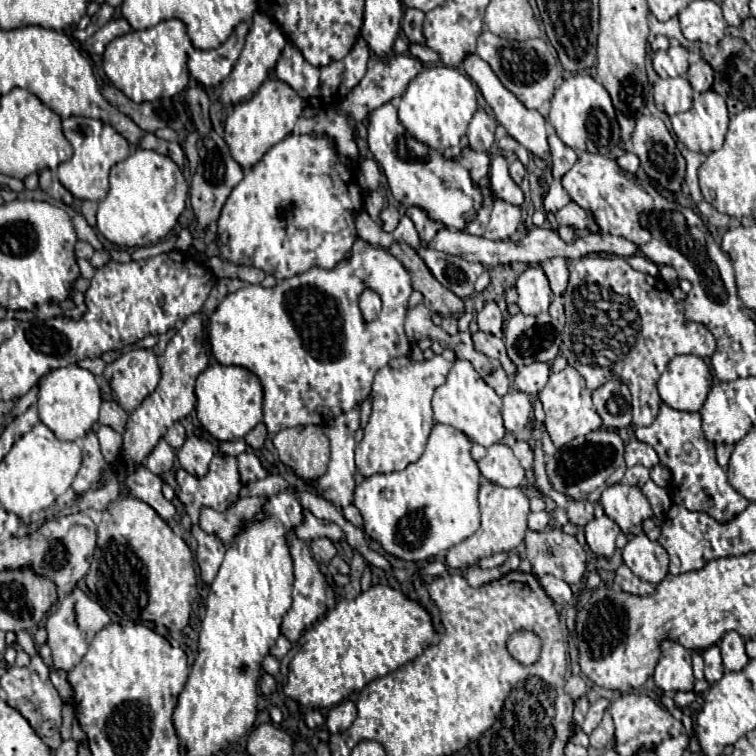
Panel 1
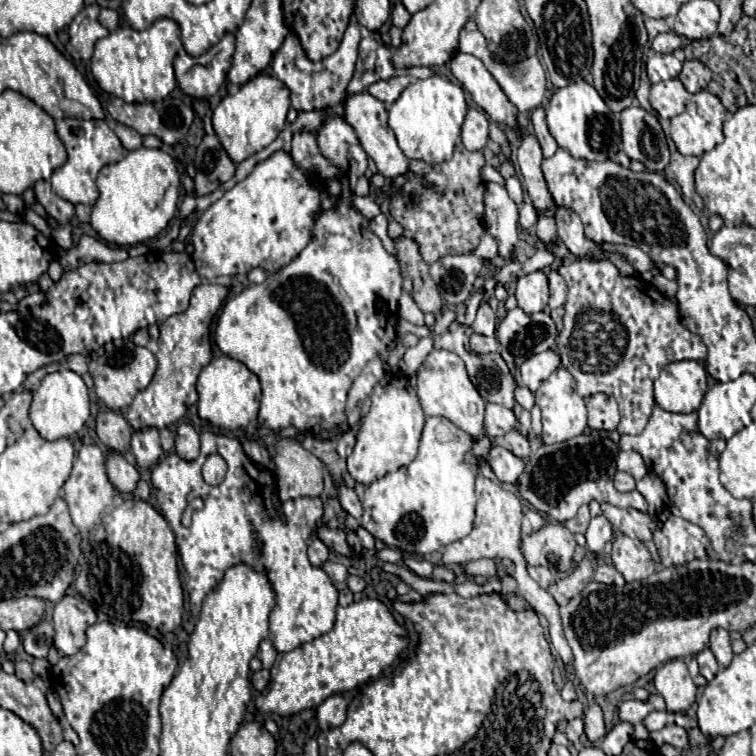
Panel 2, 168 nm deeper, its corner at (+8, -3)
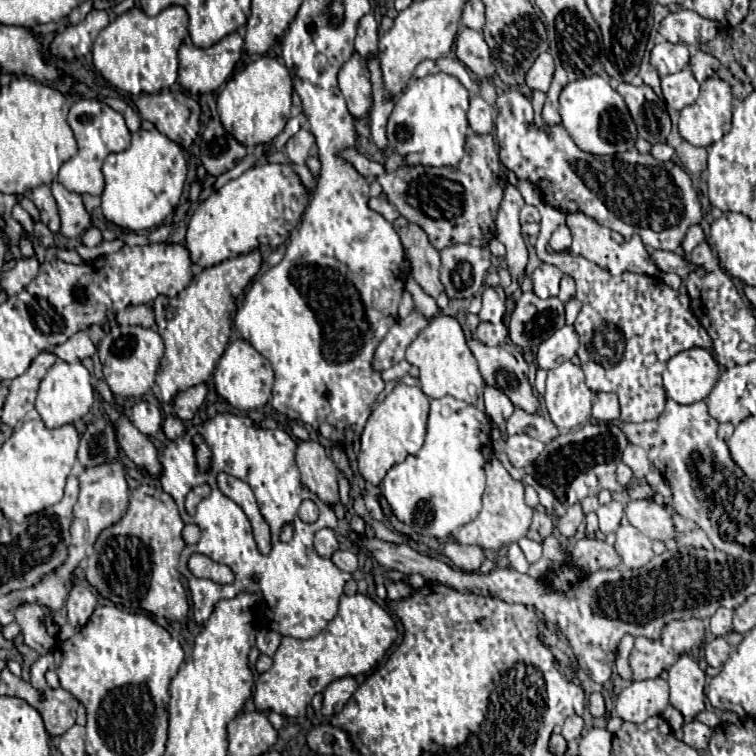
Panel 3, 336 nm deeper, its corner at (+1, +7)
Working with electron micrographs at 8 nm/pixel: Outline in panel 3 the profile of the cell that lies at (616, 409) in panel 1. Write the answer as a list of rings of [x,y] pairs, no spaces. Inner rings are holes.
[[[598,392],[592,400],[592,418],[610,422],[610,420],[616,420],[618,416],[620,416],[618,398],[608,392]]]

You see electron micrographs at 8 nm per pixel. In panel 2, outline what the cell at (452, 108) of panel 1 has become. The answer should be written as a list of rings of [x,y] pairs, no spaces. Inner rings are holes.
[[[433,74],[431,78],[425,80],[417,80],[413,84],[409,84],[397,102],[393,102],[393,106],[389,108],[389,128],[395,132],[399,148],[405,152],[405,156],[409,160],[425,160],[429,164],[437,164],[439,160],[449,160],[453,154],[453,148],[459,140],[461,134],[461,124],[463,118],[467,114],[467,102],[465,102],[465,92],[459,84],[453,84],[451,80]]]

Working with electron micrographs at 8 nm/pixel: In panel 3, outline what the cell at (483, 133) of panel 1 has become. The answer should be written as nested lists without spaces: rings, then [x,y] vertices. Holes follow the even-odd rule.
[[[472,96],[470,98],[470,108],[468,108],[468,124],[476,134],[488,134],[494,126],[494,116],[492,116],[492,106],[482,98],[482,96]]]

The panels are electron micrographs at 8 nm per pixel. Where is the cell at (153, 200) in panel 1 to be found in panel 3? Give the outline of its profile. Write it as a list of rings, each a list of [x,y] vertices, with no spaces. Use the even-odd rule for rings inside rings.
[[[138,130],[132,134],[128,150],[110,154],[104,160],[106,188],[102,192],[102,214],[106,220],[128,230],[150,230],[170,216],[182,196],[187,177],[183,148],[158,130]]]

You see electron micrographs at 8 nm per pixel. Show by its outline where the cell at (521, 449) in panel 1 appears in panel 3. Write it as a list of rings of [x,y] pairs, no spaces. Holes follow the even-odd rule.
[[[514,410],[514,414],[506,420],[506,430],[508,434],[530,434],[544,444],[548,444],[560,434],[552,420],[546,420],[538,414],[522,414],[522,410]]]

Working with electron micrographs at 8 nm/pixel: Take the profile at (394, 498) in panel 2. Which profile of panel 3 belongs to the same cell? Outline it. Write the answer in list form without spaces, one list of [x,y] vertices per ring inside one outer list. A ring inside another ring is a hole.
[[[454,396],[430,400],[426,442],[416,456],[394,464],[384,482],[382,494],[396,518],[418,534],[444,540],[454,530],[472,522],[482,506],[486,486],[484,464],[492,458],[492,440],[488,416]]]

